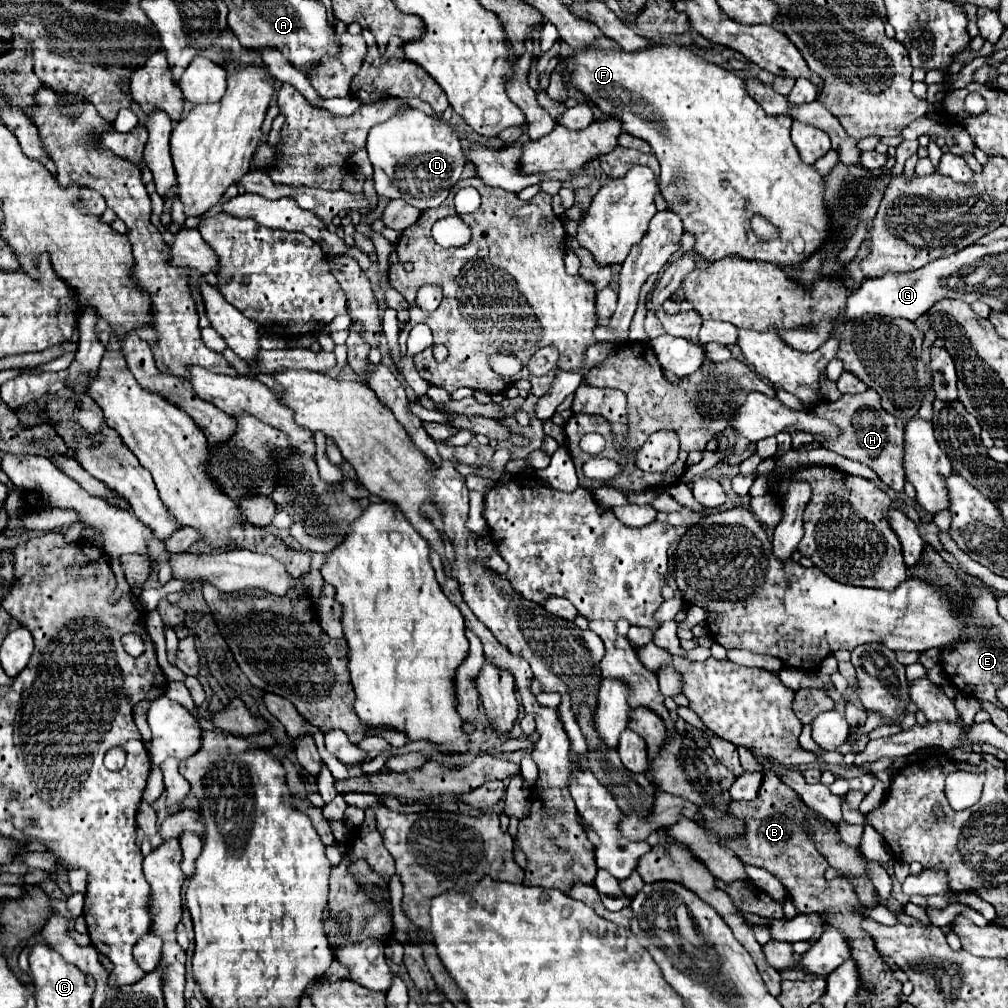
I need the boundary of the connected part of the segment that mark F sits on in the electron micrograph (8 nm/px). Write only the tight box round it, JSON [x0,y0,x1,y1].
[568,42,830,266]

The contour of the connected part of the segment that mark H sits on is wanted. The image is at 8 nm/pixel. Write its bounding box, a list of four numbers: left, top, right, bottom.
[812,388,904,492]

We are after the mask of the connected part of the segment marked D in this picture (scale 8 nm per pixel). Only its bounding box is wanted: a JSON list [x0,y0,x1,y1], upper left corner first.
[366,108,466,210]

